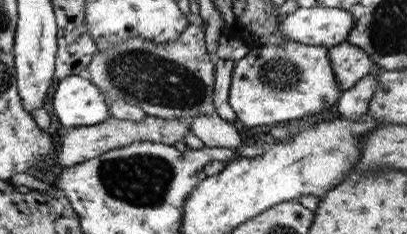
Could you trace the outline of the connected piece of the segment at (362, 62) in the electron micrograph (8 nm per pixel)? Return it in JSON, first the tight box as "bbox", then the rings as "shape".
{"bbox":[328,41,376,92],"shape":[[[348,41],[329,48],[328,59],[342,92],[354,87],[376,67],[366,51]]]}

